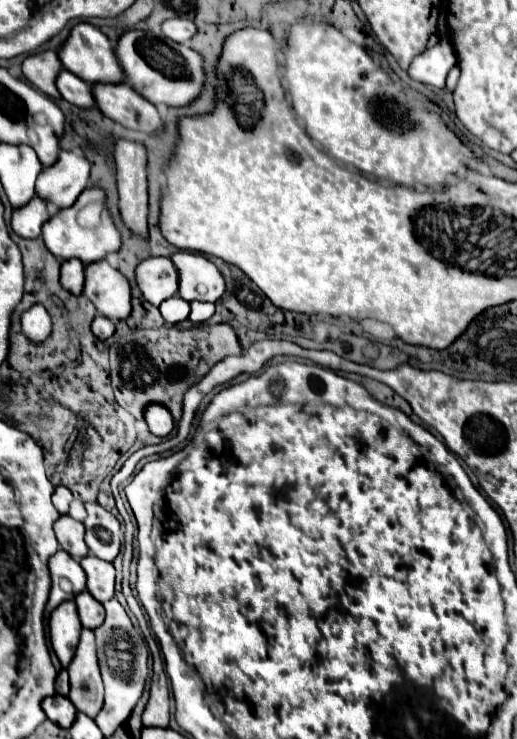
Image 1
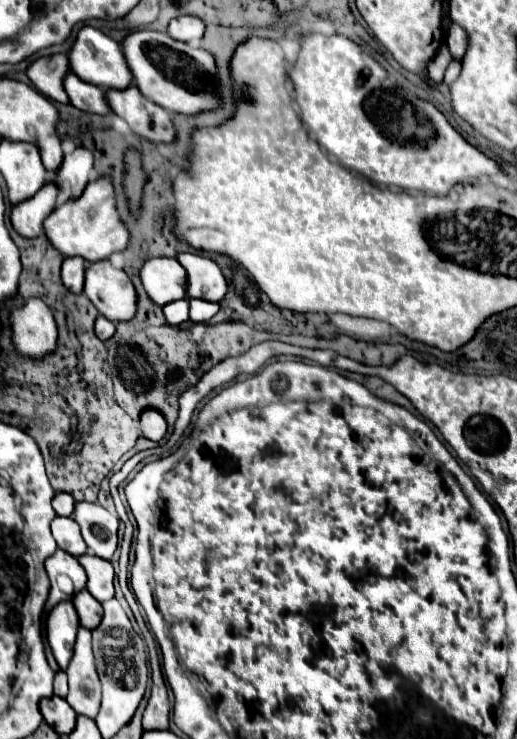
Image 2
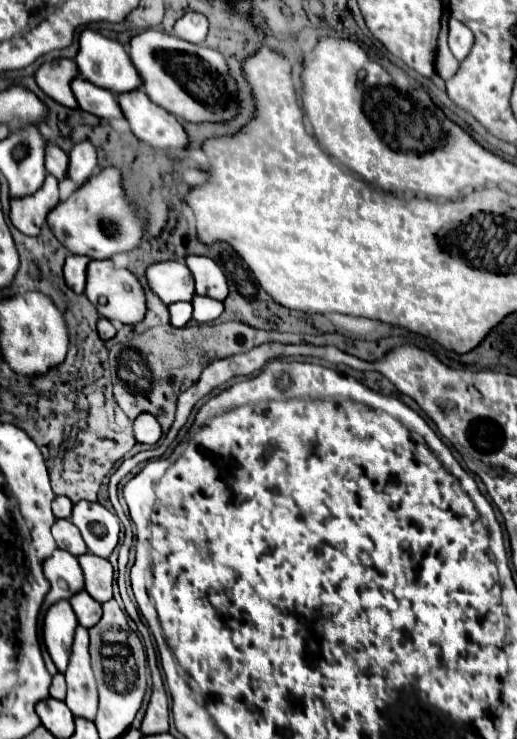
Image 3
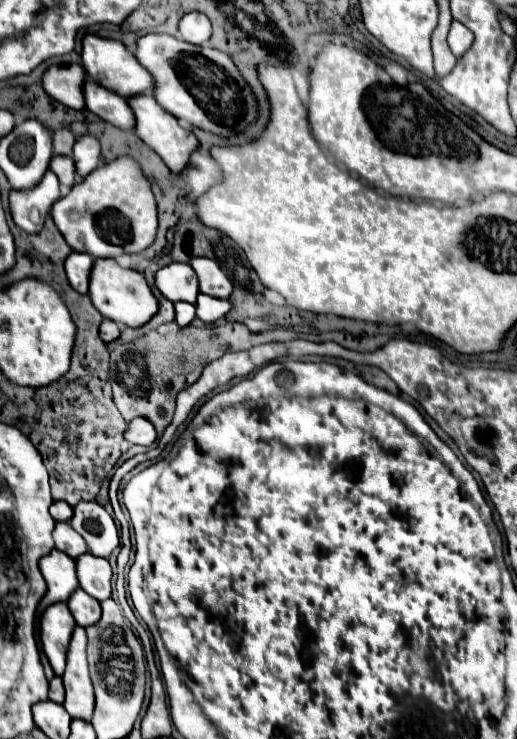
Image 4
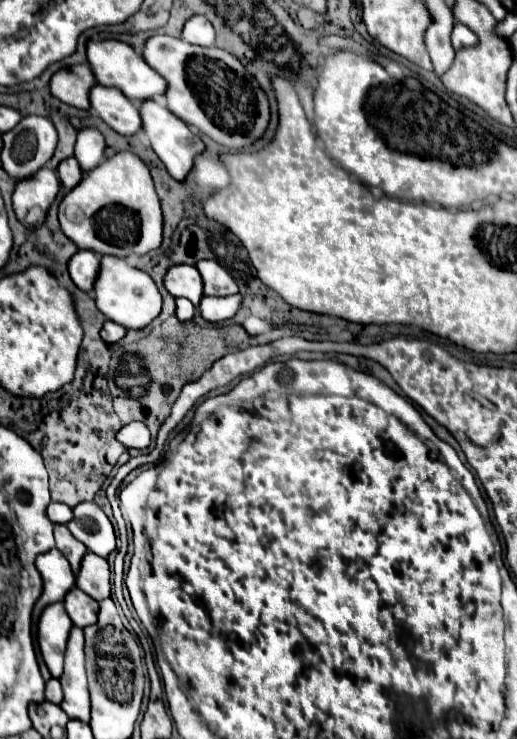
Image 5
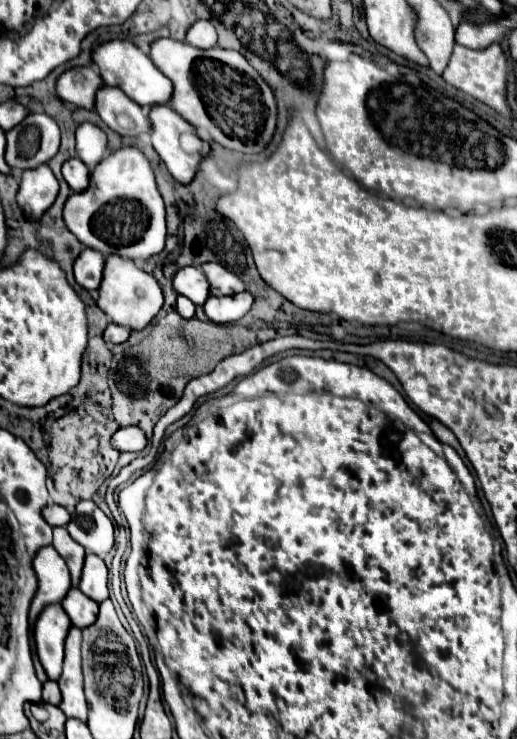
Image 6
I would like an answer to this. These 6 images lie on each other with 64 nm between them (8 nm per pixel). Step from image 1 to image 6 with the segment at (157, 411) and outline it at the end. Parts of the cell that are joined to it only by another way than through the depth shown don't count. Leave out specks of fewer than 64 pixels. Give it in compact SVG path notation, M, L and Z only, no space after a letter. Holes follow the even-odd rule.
M126 426L112 436L112 446L118 448L120 452L140 452L148 446L148 438L142 428Z

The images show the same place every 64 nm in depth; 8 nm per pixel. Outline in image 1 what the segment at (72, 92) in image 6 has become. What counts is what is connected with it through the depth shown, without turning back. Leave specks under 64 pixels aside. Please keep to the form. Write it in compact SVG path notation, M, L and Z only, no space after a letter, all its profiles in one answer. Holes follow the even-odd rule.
M44 50L44 52L38 52L38 54L30 54L22 62L22 74L26 76L26 80L30 84L34 84L38 90L42 90L44 94L48 94L50 98L60 96L56 92L56 86L54 86L56 72L60 72L60 68L62 68L62 64L60 64L54 50Z

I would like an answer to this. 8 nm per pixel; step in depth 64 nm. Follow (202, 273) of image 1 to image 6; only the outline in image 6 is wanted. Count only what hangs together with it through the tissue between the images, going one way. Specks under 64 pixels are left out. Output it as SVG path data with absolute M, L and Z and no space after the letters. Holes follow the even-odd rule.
M206 262L200 268L210 282L210 296L230 296L230 294L244 292L244 284L240 282L240 278L228 272L222 264Z

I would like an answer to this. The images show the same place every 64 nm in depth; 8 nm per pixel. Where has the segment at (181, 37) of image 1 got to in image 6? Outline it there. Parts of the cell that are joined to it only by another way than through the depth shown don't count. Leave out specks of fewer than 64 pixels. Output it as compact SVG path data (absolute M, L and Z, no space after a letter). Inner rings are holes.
M196 20L186 32L186 42L196 48L212 48L216 46L216 30L208 20Z

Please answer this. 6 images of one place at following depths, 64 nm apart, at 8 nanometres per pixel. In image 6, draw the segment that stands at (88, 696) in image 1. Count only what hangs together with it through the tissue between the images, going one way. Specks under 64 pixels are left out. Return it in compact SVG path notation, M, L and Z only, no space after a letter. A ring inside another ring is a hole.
M72 626L66 638L66 656L64 656L64 672L58 680L62 690L60 708L68 718L78 718L82 722L88 720L88 702L84 696L84 678L82 678L82 630Z

